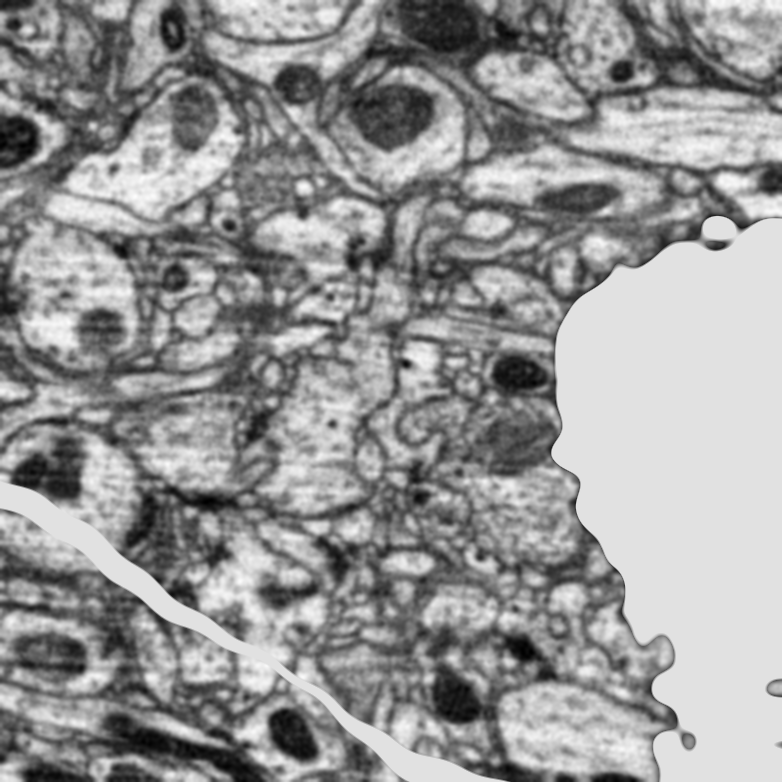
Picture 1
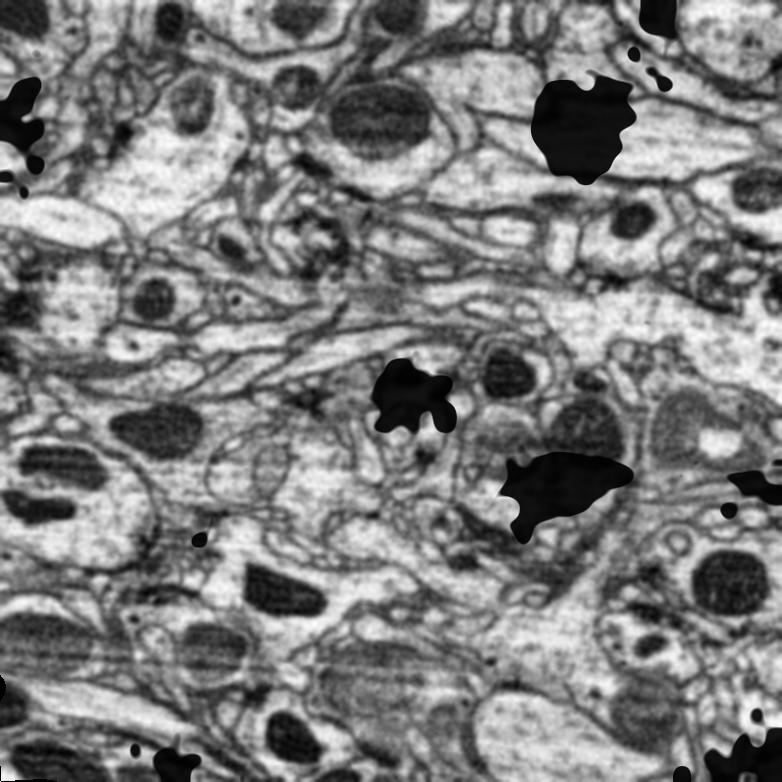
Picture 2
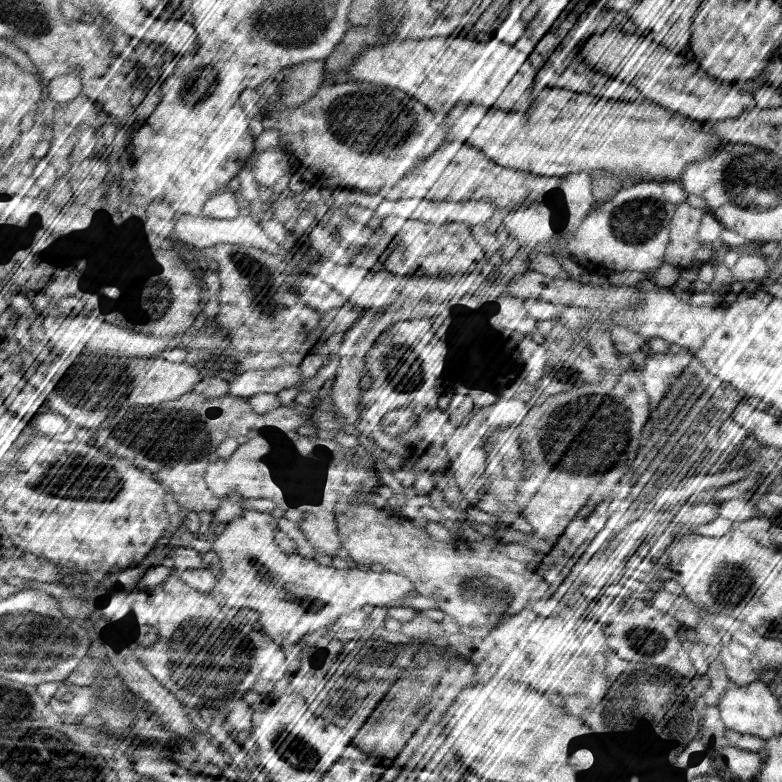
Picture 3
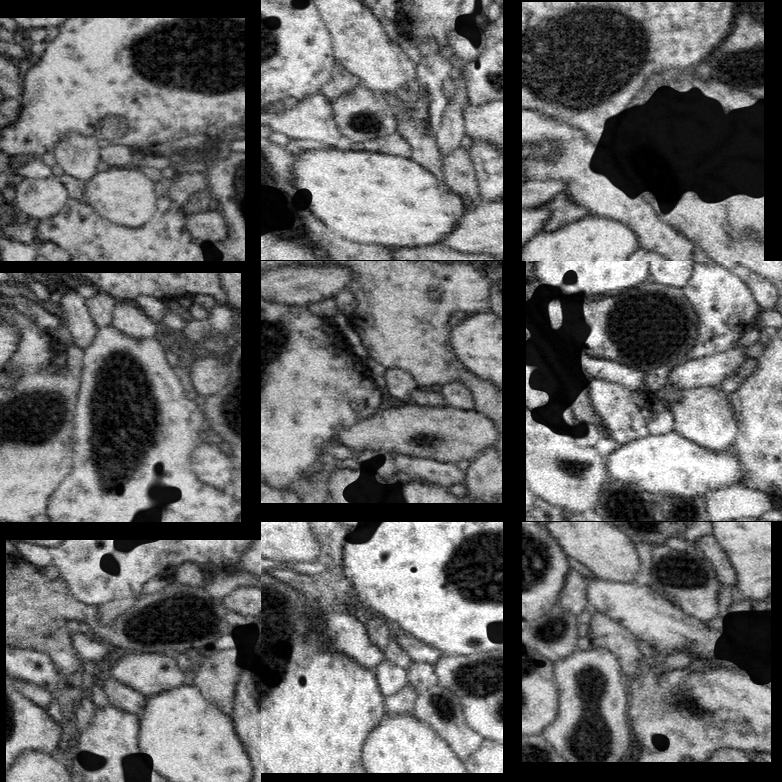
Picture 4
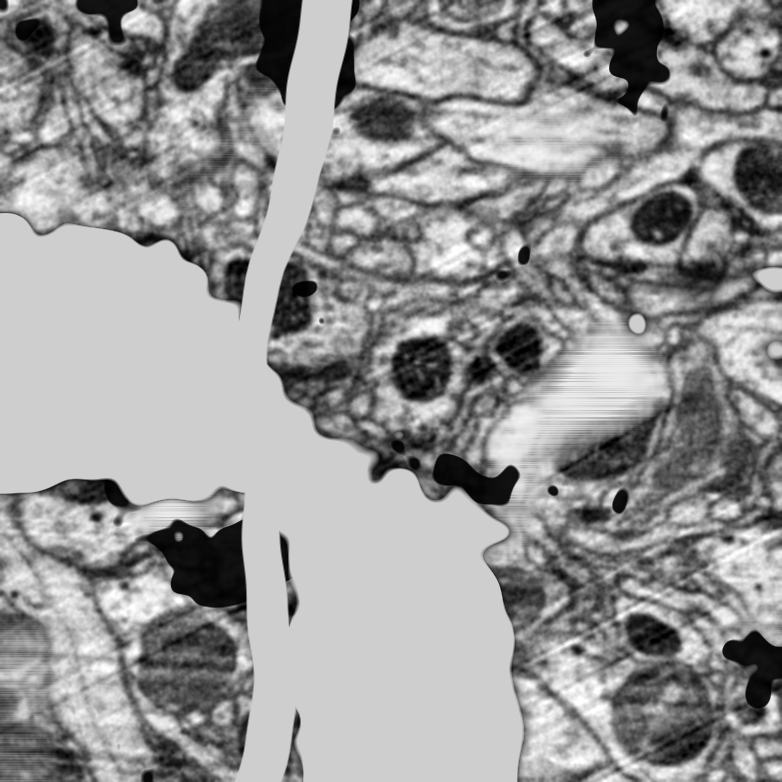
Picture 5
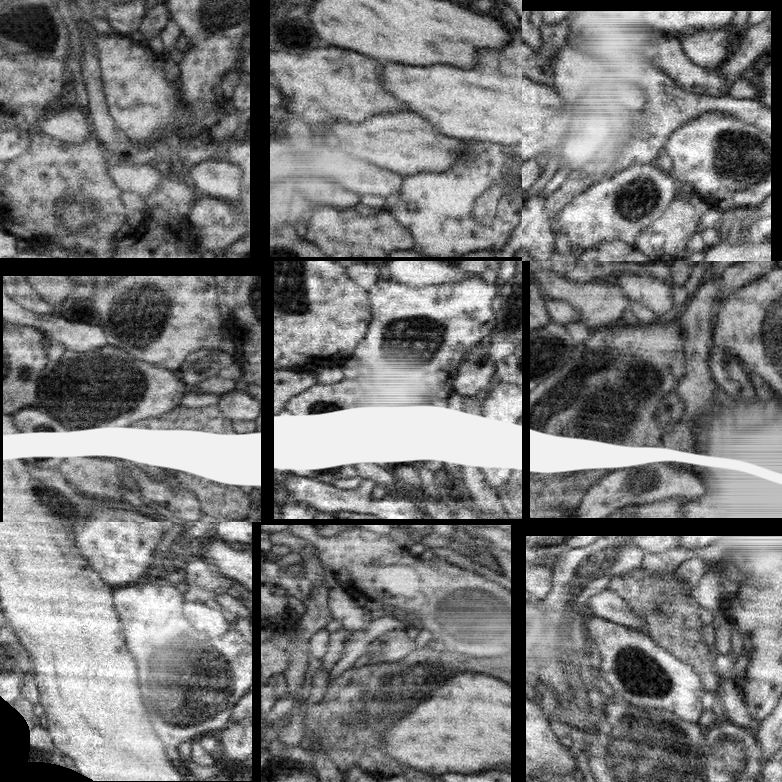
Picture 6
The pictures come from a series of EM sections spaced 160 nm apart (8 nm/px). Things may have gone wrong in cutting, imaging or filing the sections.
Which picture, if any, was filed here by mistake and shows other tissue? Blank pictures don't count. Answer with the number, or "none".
4

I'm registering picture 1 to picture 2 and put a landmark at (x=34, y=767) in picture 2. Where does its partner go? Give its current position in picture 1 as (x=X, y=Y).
(x=28, y=778)

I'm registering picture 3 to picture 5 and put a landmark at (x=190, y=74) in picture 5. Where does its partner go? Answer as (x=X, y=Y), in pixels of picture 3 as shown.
(x=208, y=76)

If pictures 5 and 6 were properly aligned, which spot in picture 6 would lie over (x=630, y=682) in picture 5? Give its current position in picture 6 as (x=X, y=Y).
(x=618, y=719)

